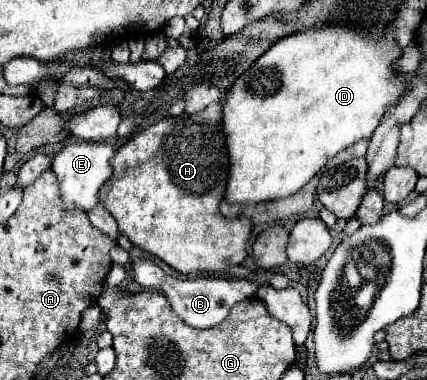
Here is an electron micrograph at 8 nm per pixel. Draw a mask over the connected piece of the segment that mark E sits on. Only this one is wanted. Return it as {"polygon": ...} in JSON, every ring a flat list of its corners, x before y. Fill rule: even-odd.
{"polygon":[[77,141,71,145,65,145,53,159,53,171,59,179,61,187,61,199,65,209,81,209,91,211,97,205,97,193,99,187,111,177,111,163,109,159,115,155,115,147,109,143,87,143]]}

